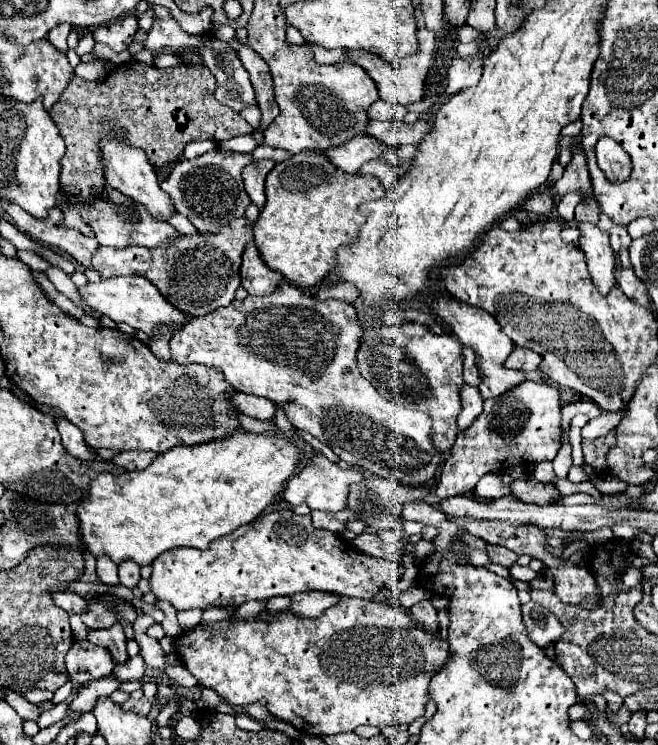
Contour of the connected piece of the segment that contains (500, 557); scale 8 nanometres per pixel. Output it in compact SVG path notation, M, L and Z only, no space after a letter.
M489 545L489 557L493 563L499 563L503 567L511 567L517 563L517 557L513 551L507 551L505 547L497 547L497 545Z

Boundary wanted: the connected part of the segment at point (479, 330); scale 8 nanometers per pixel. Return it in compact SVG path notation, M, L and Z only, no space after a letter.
M439 299L433 307L435 315L441 317L451 333L457 335L457 339L465 345L465 347L471 347L475 351L475 363L481 371L481 385L479 385L479 391L481 395L487 399L487 397L499 397L511 389L515 389L517 385L525 383L525 381L537 381L537 383L545 383L543 375L539 371L517 371L517 369L507 369L505 367L505 359L511 355L511 351L515 349L513 341L503 333L501 325L495 321L495 317L479 307L469 307L469 305L463 305L455 299Z

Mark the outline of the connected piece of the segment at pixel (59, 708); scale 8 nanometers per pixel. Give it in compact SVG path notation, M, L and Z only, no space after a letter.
M77 691L75 693L71 693L71 697L67 697L63 703L59 703L59 705L55 705L51 711L45 711L45 713L41 713L41 717L37 719L37 725L39 725L39 729L45 729L45 727L49 727L49 725L53 725L53 723L57 723L63 715L65 715L65 711L67 711L67 707L69 707L69 703L73 701L73 697L77 695Z

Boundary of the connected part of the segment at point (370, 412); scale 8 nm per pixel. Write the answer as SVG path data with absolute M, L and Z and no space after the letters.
M281 281L271 295L233 299L227 307L191 319L187 327L175 331L169 345L177 363L215 367L235 391L267 397L284 410L293 427L307 431L321 443L329 445L349 465L361 465L369 473L393 479L401 485L431 487L443 461L443 451L439 451L431 439L431 417L417 407L411 407L411 403L403 403L403 399L399 399L399 403L387 401L367 379L361 377L357 369L361 335L363 329L353 305L341 301L319 303L299 287Z

